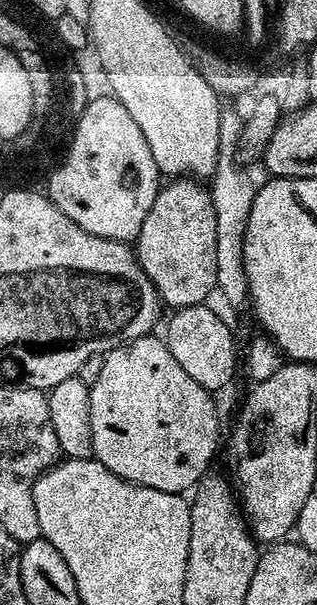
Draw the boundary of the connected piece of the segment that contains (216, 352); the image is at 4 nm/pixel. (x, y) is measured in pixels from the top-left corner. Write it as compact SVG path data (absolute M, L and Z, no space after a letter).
M197 303L192 307L179 308L166 327L164 338L166 348L176 357L176 362L196 381L196 385L205 391L218 393L234 379L234 370L240 367L240 347L234 344L234 335L230 327L206 303Z

